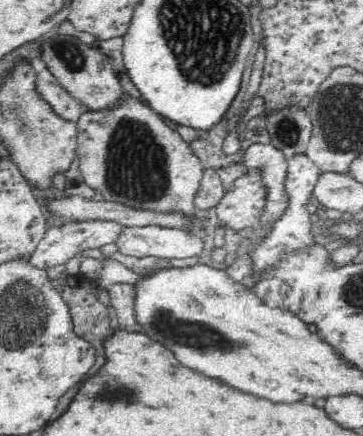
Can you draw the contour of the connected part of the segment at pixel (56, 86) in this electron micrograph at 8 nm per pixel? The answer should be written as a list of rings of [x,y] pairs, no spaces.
[[[49,67],[35,73],[35,92],[43,102],[46,102],[51,112],[61,120],[76,123],[87,110],[69,91],[61,86]]]

